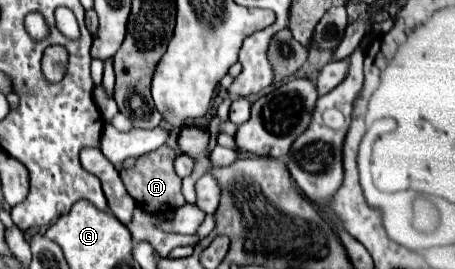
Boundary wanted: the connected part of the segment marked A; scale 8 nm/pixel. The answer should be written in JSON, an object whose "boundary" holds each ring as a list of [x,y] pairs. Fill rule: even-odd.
{"boundary":[[[160,146],[158,150],[140,156],[136,162],[136,168],[120,170],[122,182],[124,182],[126,190],[130,192],[130,196],[138,202],[140,208],[144,208],[150,214],[166,214],[168,210],[176,210],[182,204],[186,204],[182,190],[180,190],[182,178],[178,178],[174,172],[174,164],[172,164],[174,158],[176,158],[176,152],[172,148]]]}

